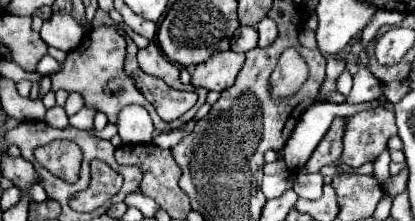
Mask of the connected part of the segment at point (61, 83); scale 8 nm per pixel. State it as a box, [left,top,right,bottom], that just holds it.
[51,26,208,132]

